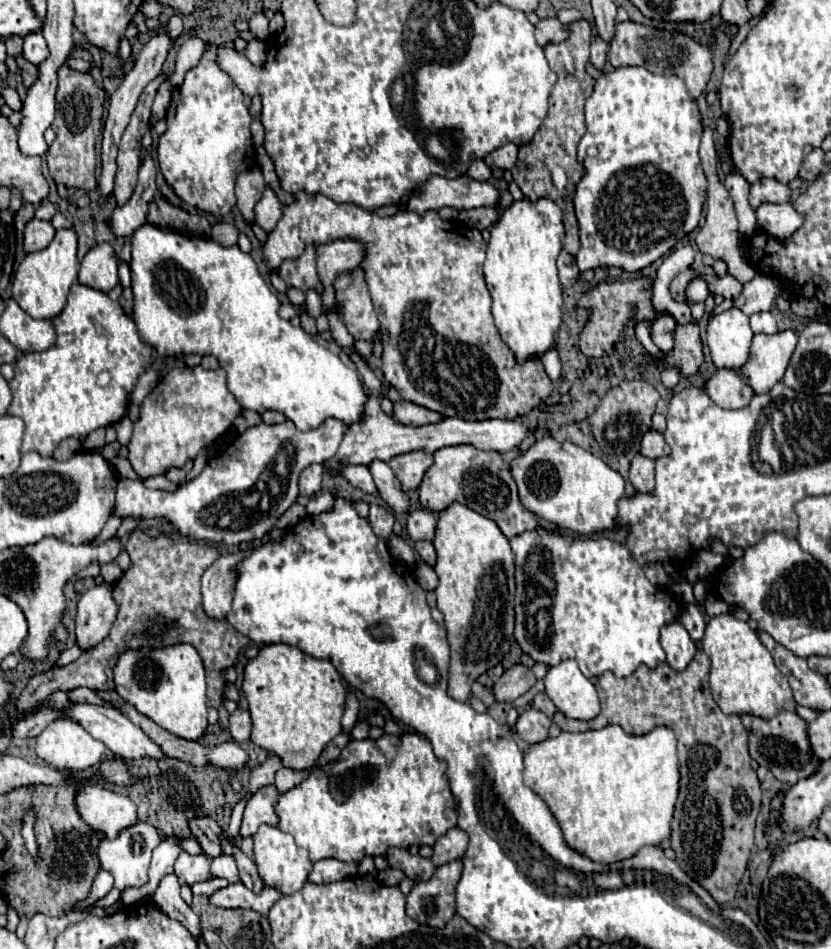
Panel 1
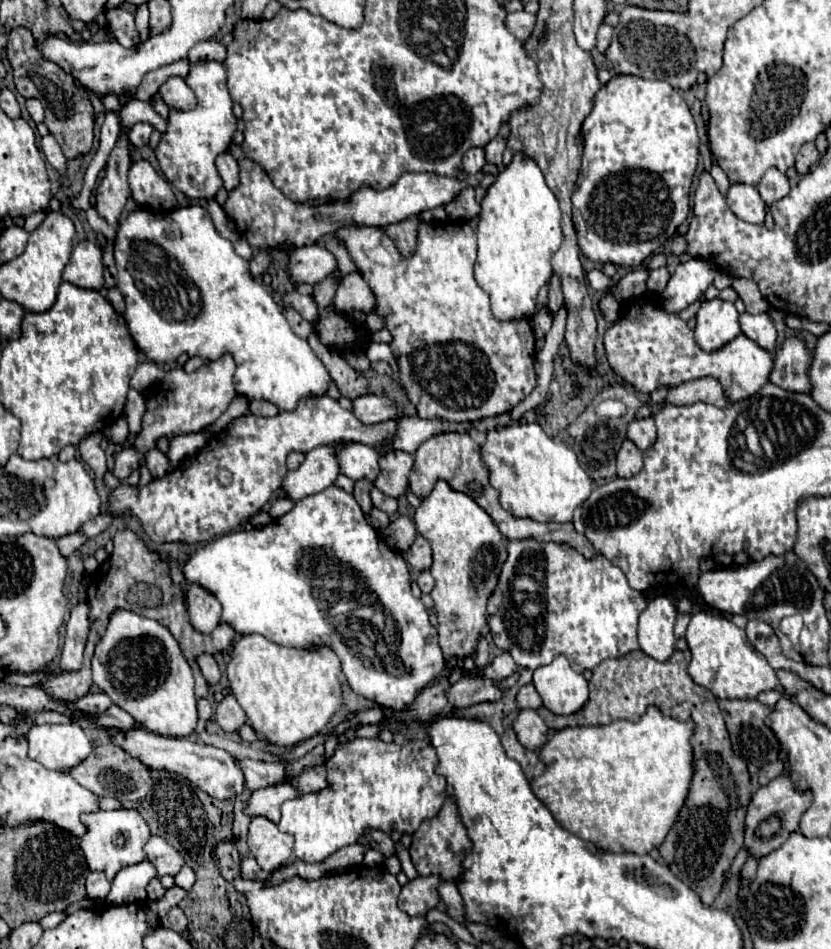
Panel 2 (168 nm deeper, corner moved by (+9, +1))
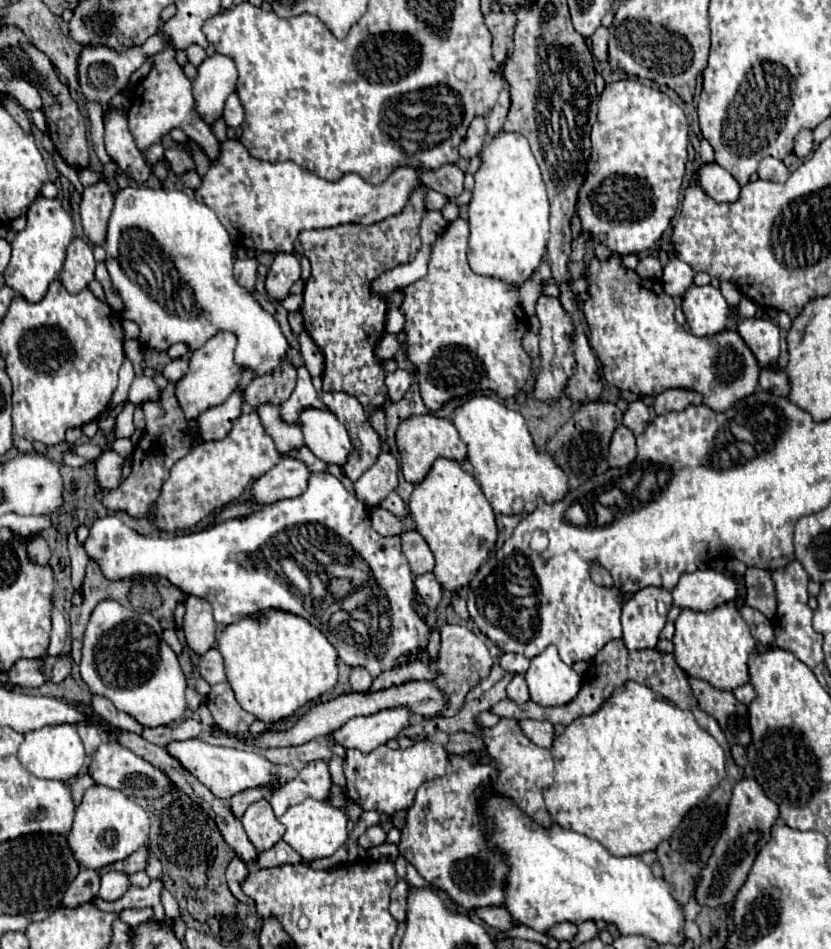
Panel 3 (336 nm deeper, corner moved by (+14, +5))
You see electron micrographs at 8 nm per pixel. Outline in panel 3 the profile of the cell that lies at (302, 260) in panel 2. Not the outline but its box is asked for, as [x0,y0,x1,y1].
[266,252,300,300]

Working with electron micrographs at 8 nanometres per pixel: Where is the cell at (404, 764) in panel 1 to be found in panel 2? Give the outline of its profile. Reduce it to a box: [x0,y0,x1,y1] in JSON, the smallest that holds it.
[277,738,445,862]

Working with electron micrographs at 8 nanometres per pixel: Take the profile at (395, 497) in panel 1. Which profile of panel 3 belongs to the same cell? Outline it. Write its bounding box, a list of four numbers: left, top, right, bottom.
[300,408,352,466]

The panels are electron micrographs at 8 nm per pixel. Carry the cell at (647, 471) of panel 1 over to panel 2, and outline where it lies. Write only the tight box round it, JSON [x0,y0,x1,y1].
[617,440,643,478]

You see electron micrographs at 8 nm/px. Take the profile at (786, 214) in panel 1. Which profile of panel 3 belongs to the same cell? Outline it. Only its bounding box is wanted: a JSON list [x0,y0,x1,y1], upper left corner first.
[690,162,740,202]

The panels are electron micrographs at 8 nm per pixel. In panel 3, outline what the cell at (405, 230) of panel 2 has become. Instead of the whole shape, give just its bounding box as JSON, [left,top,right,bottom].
[296,184,428,416]

